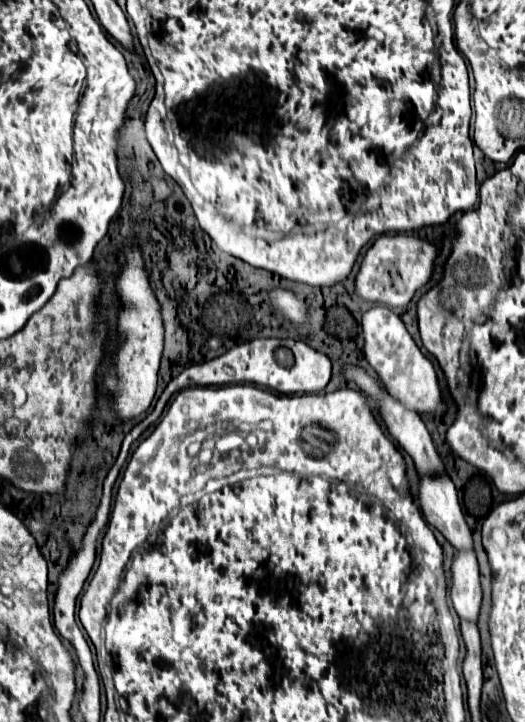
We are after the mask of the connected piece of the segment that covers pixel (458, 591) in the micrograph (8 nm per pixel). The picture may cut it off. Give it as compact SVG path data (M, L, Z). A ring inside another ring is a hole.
M458 550L452 560L452 588L450 588L450 600L454 604L454 610L464 620L478 620L480 612L480 574L478 574L478 562L472 550Z

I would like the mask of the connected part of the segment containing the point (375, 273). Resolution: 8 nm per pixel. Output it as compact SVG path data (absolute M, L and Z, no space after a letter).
M380 236L364 254L354 280L354 294L364 302L380 302L388 308L406 306L414 292L420 290L432 276L432 260L436 248L430 242L412 236Z

